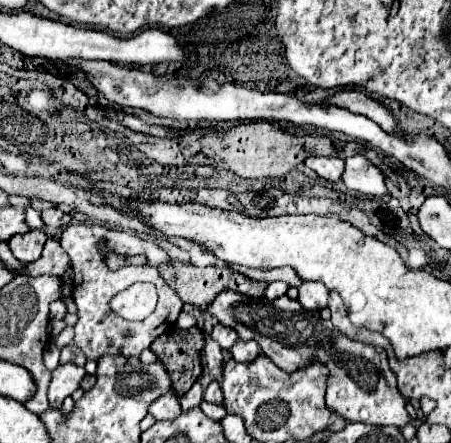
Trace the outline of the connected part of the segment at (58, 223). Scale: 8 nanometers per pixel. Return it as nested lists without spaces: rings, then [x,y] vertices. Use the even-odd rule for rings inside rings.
[[[59,207],[45,209],[45,211],[41,213],[41,217],[43,217],[43,221],[45,221],[47,229],[61,229],[61,227],[69,225],[69,221],[71,221],[71,215],[69,215],[69,213],[65,213],[65,211],[63,211],[63,209],[59,209]]]

